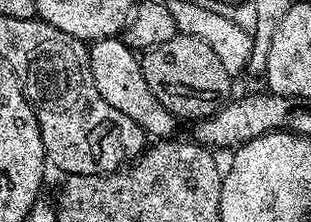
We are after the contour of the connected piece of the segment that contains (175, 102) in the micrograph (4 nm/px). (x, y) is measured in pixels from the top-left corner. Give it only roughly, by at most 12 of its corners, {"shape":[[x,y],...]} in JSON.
{"shape":[[194,35],[147,50],[154,99],[188,123],[233,96],[213,48]]}

